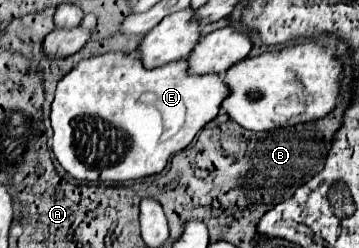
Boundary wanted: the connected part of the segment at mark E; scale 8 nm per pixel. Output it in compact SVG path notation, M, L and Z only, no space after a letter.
M108 52L82 60L58 82L52 102L52 152L60 166L80 182L124 182L162 172L168 158L184 150L194 136L216 118L220 104L228 94L228 88L218 74L196 76L188 74L186 68L188 64L178 60L146 70L138 58L120 52Z

